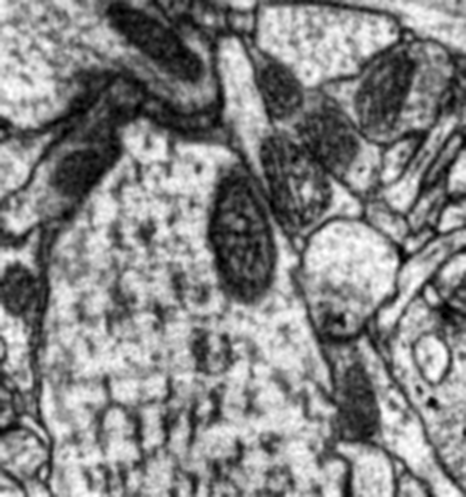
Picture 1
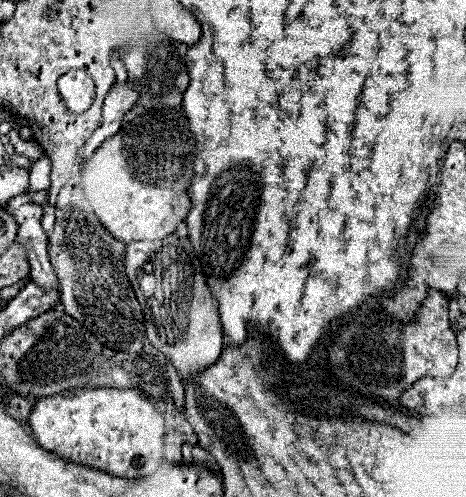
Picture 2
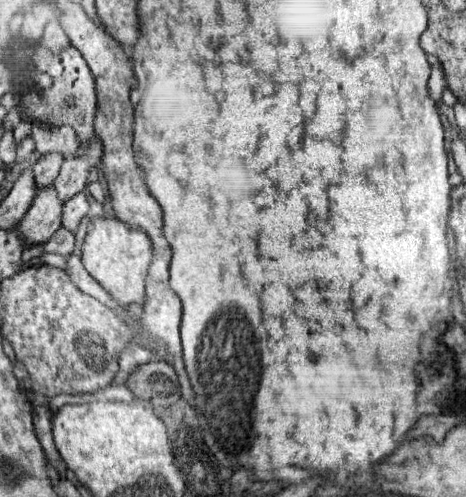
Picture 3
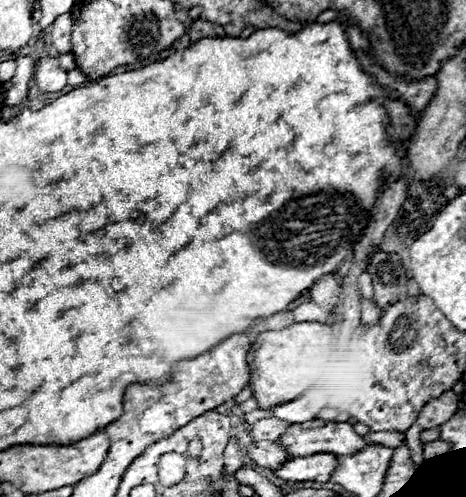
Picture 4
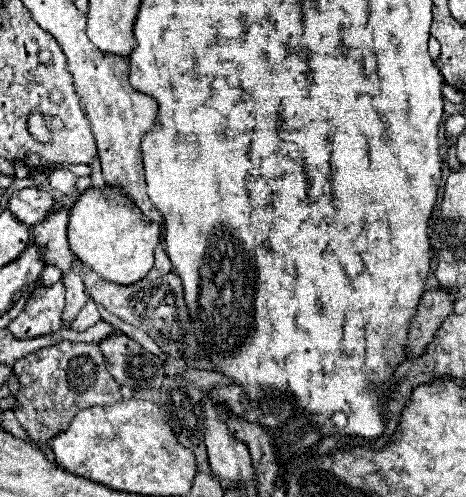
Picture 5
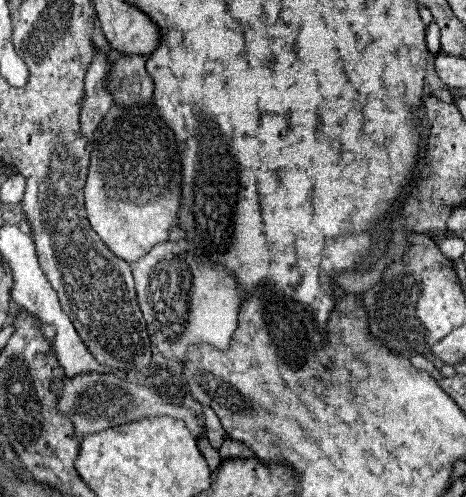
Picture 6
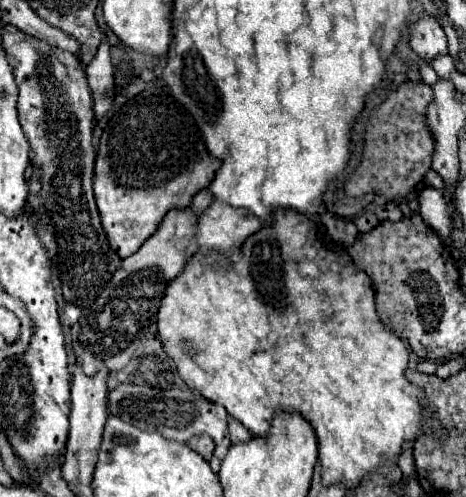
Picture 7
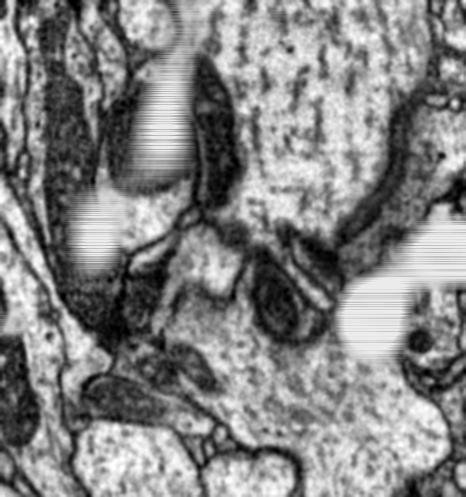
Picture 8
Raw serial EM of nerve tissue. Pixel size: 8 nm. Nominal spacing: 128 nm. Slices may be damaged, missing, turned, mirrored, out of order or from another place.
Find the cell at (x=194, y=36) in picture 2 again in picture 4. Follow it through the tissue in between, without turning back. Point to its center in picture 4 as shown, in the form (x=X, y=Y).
(x=39, y=469)

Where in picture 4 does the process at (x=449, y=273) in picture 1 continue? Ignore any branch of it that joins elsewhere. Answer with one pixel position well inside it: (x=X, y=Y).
(x=267, y=453)

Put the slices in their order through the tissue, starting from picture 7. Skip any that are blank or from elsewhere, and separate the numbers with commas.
7, 8, 6, 2, 1, 5, 4, 3

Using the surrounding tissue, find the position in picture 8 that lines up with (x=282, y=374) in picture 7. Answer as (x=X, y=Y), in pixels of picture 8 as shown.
(x=275, y=377)

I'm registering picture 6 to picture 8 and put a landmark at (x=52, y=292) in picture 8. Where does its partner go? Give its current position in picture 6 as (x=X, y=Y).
(x=55, y=302)

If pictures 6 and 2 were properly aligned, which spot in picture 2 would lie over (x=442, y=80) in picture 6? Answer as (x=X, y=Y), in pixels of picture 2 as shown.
(x=465, y=119)

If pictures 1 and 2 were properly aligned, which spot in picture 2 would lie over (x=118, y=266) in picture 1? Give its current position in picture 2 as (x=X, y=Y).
(x=344, y=256)

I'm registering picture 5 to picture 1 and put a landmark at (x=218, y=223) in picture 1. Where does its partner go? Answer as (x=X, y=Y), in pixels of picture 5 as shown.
(x=246, y=275)

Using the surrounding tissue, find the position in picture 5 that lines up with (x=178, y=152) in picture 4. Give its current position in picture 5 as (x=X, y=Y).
(x=342, y=244)

